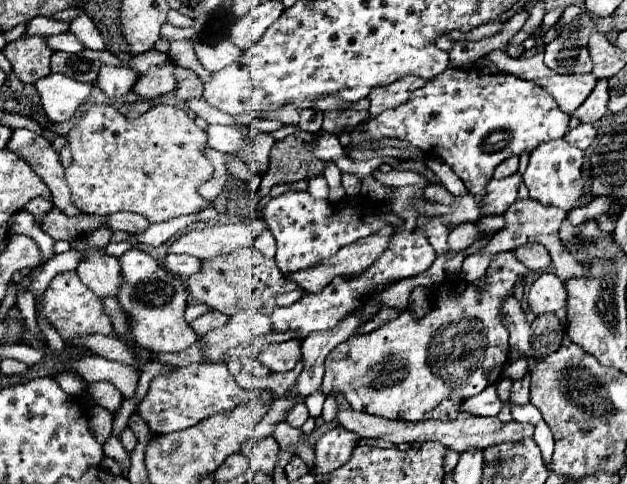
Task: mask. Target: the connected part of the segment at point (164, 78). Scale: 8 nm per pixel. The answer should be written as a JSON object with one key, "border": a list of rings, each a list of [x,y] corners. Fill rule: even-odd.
{"border":[[[168,62],[162,68],[152,68],[150,72],[146,72],[134,84],[134,94],[140,96],[140,100],[156,100],[162,94],[176,90],[178,84],[172,78],[172,66],[174,66],[174,62]]]}

